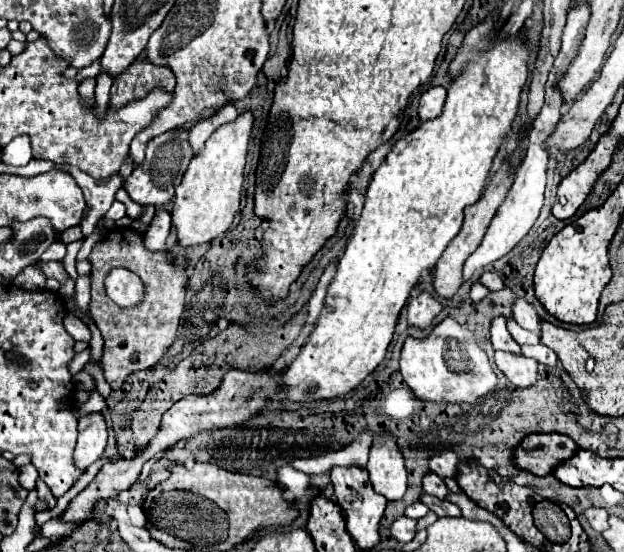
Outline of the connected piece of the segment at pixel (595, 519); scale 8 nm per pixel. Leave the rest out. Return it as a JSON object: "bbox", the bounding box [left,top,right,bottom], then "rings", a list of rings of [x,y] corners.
{"bbox":[586,508,608,532],"rings":[[[588,508],[586,518],[596,532],[608,530],[608,512],[604,508]]]}

